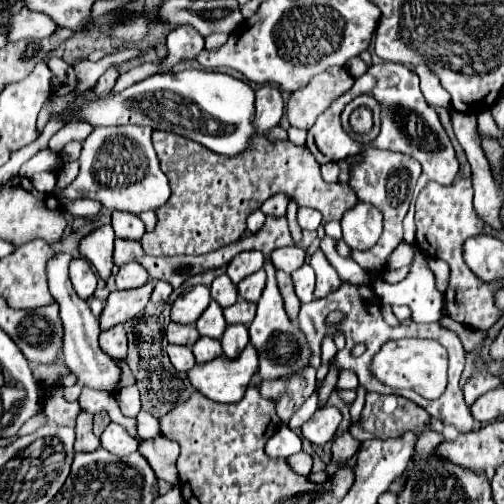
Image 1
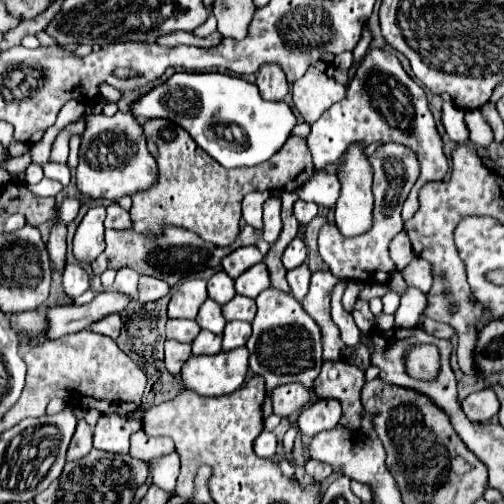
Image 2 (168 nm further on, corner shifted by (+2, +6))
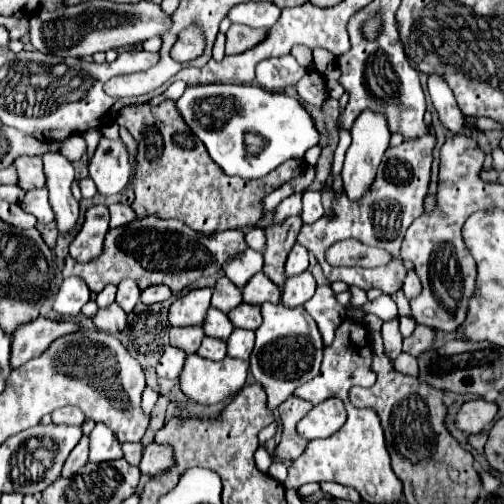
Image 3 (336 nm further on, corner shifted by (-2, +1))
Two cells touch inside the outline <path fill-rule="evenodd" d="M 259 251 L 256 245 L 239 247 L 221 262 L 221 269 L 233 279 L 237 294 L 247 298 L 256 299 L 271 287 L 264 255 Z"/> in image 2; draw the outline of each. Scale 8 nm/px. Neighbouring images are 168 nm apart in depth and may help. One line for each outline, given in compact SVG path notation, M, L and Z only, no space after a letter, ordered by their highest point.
M249 245L236 248L230 254L223 257L221 269L235 281L238 276L246 272L248 268L264 261L264 255L259 252L256 245Z
M264 261L238 276L234 281L234 287L237 294L252 299L256 299L261 292L270 288L270 276Z

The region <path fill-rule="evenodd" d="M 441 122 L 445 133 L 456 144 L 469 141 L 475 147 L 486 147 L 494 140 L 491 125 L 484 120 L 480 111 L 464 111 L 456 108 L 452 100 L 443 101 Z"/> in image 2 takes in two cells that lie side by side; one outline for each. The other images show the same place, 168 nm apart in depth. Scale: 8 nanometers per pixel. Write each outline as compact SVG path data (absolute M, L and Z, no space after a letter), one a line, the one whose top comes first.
M452 100L443 101L441 122L445 126L445 133L456 144L464 144L469 139L469 131L465 124L465 111L456 108Z
M465 111L466 129L469 131L469 143L475 147L486 147L494 140L491 125L484 120L480 111Z

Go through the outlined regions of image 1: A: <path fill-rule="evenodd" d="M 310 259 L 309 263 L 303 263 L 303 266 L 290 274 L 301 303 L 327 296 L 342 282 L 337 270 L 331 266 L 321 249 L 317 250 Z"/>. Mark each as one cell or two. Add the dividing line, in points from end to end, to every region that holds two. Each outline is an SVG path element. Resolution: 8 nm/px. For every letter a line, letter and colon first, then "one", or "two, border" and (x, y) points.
A: two, border (309, 263), (315, 274), (313, 294), (316, 297)

